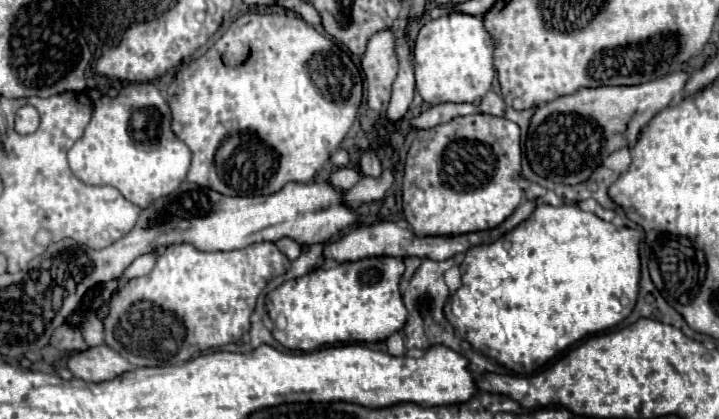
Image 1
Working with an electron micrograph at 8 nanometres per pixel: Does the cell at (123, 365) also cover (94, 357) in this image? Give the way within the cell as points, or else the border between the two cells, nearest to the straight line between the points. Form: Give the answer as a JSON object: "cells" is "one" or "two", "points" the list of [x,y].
{"cells":"one","points":[[107,366]]}

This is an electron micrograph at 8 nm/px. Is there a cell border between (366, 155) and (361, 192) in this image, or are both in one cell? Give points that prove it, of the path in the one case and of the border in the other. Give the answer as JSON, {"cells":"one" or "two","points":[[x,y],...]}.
{"cells":"two","points":[[364,176],[380,178],[383,171]]}

